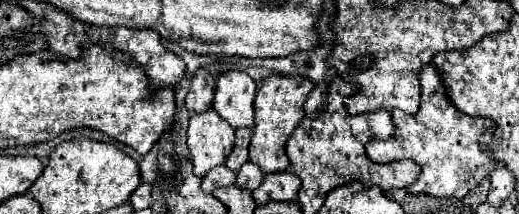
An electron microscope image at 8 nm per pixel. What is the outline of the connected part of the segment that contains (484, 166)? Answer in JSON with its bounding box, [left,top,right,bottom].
[409,64,497,198]

